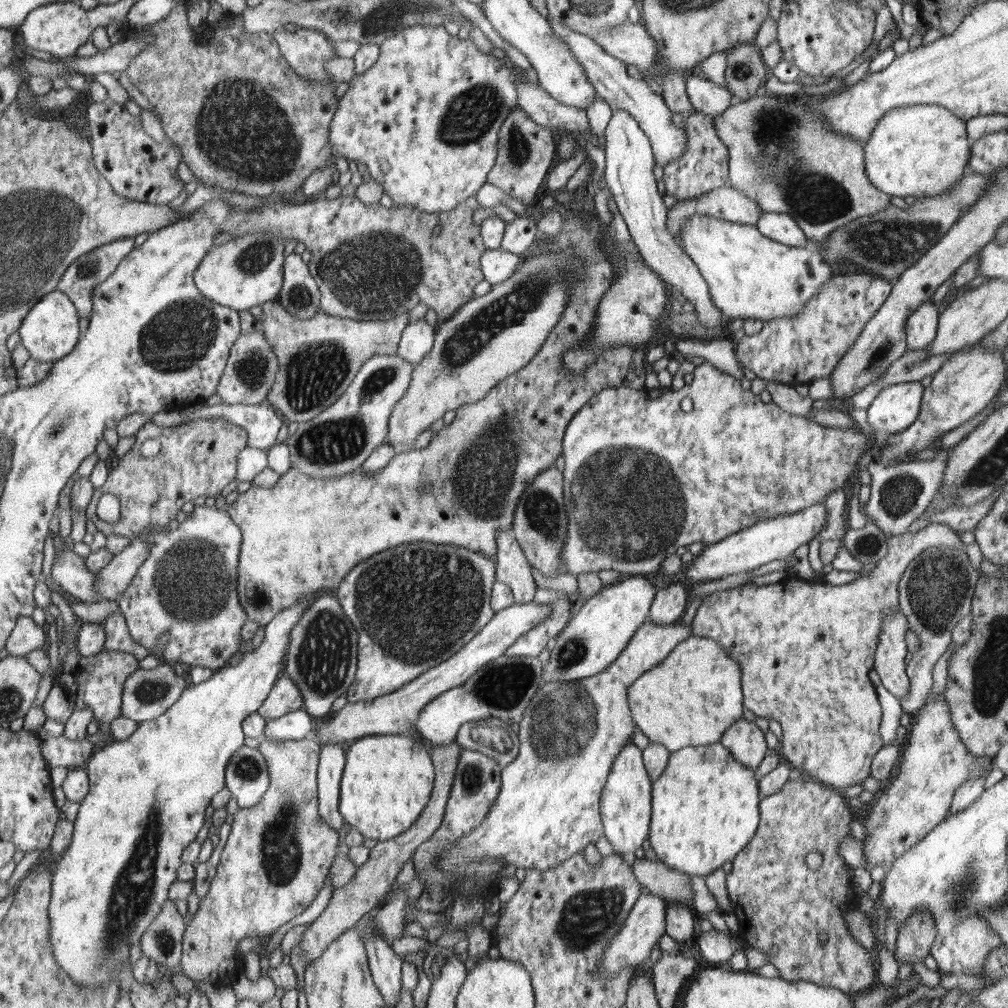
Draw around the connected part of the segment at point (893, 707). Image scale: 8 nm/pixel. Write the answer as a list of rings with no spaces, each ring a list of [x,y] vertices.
[[[870,670],[870,681],[876,689],[876,695],[878,695],[882,717],[880,726],[880,735],[884,744],[886,746],[892,746],[897,743],[897,730],[900,728],[900,719],[903,714],[903,709],[899,704],[899,699],[892,693],[888,692],[882,685],[880,676],[876,670]]]

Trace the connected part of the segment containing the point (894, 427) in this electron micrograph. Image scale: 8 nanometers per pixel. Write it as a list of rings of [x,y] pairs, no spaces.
[[[920,381],[883,388],[867,410],[867,420],[872,432],[886,437],[906,430],[919,415],[922,396],[923,387]]]

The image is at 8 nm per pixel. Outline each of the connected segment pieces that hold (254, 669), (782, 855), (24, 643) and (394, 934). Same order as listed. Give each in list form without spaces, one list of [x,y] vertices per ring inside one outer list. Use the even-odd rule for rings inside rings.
[[[302,598],[296,606],[279,612],[270,623],[264,626],[265,636],[260,646],[246,652],[236,666],[228,665],[226,668],[214,670],[214,674],[208,680],[188,687],[188,690],[183,692],[178,701],[167,712],[164,712],[164,715],[160,716],[159,719],[140,723],[137,730],[127,740],[116,741],[112,739],[98,745],[91,758],[83,766],[89,777],[90,791],[80,802],[80,808],[74,822],[75,832],[72,835],[71,845],[57,861],[56,872],[52,876],[51,883],[51,904],[48,908],[48,916],[51,919],[52,953],[54,953],[56,963],[60,964],[60,967],[70,975],[70,979],[75,984],[79,984],[83,988],[85,986],[101,988],[101,986],[109,984],[112,977],[116,977],[120,973],[124,964],[130,964],[130,944],[140,943],[140,937],[144,935],[144,931],[154,921],[154,917],[162,911],[162,905],[168,899],[169,886],[176,878],[176,868],[182,866],[180,856],[184,848],[190,842],[195,841],[198,831],[204,826],[204,812],[206,812],[212,796],[226,787],[228,763],[231,762],[235,753],[244,746],[245,735],[241,727],[242,722],[250,714],[257,713],[263,707],[264,701],[271,694],[272,687],[282,677],[288,656],[288,643],[292,642],[292,631],[295,630],[304,611],[312,603],[314,602]]]
[[[804,777],[798,779],[797,781],[788,781],[787,785],[776,794],[772,796],[764,797],[762,803],[760,803],[760,812],[762,813],[762,818],[760,819],[760,828],[756,832],[754,839],[742,852],[739,853],[734,859],[732,859],[732,870],[726,875],[726,886],[728,888],[728,894],[730,894],[730,902],[732,903],[732,908],[734,908],[734,914],[738,917],[738,922],[740,922],[739,933],[743,936],[744,940],[748,942],[749,946],[762,952],[762,954],[768,954],[768,962],[773,964],[778,968],[780,972],[781,980],[786,981],[806,981],[812,982],[813,984],[818,984],[819,986],[828,986],[829,988],[838,988],[841,992],[855,996],[859,991],[865,988],[873,987],[877,983],[877,960],[875,956],[867,951],[850,933],[848,929],[848,923],[844,916],[848,912],[854,910],[858,911],[860,906],[859,901],[852,901],[848,899],[848,884],[851,882],[851,878],[848,875],[848,867],[844,858],[839,854],[839,848],[841,842],[847,836],[851,836],[852,828],[850,827],[850,822],[852,822],[852,812],[848,809],[846,801],[842,798],[842,792],[829,788],[823,785],[821,782],[812,780],[809,777]],[[808,854],[820,854],[822,856],[822,864],[814,870],[814,868],[808,867]],[[820,934],[826,934],[828,939],[826,942],[820,940]]]
[[[20,617],[7,640],[6,650],[12,656],[26,656],[32,649],[46,647],[47,628],[40,626],[32,617]]]
[[[401,891],[395,895],[395,899],[390,904],[384,904],[378,910],[378,914],[374,916],[376,929],[386,937],[390,946],[396,938],[402,937],[402,926],[407,923],[404,920],[406,918],[406,906],[404,904],[410,906],[410,900],[408,900],[408,895]]]

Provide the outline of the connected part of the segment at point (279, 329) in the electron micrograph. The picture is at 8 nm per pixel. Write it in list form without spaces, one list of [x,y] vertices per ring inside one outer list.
[[[278,302],[262,305],[262,319],[256,323],[279,358],[279,372],[268,394],[270,406],[278,408],[290,422],[314,419],[336,403],[340,394],[354,382],[360,368],[376,355],[398,351],[403,331],[410,322],[409,312],[378,321],[350,320],[320,312],[308,320],[294,318]]]

